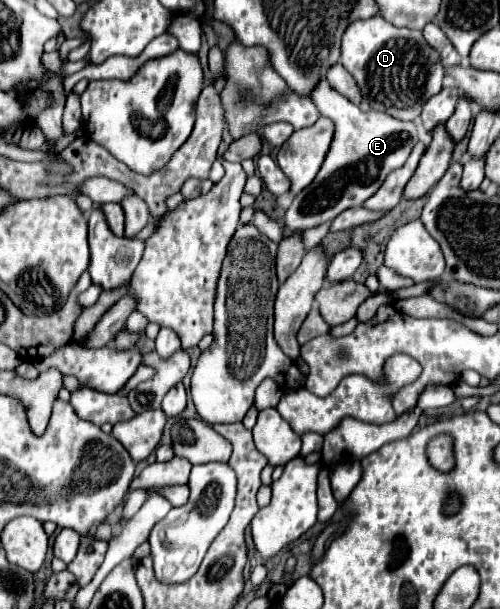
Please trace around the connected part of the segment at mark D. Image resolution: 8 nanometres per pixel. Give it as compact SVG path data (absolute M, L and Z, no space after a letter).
M381 16L357 20L347 26L341 42L341 64L357 80L363 98L373 110L385 112L399 120L413 120L421 114L423 104L437 94L443 84L443 64L417 30L395 28Z

